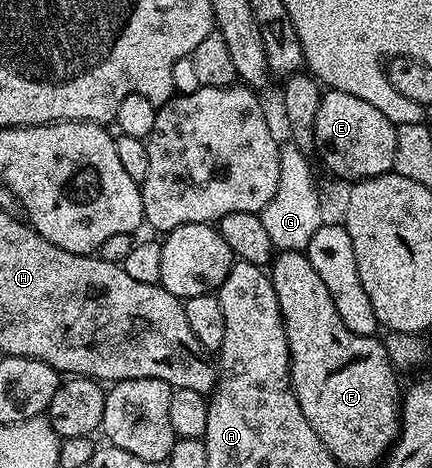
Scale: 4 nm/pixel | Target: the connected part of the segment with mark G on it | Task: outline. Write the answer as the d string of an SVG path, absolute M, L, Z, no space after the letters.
M291 141L281 146L278 189L274 189L274 197L270 197L267 205L258 212L262 225L277 252L307 252L310 237L314 237L322 222L320 191L316 188L316 179L312 176L312 167L308 164L308 158L309 156L299 151Z

